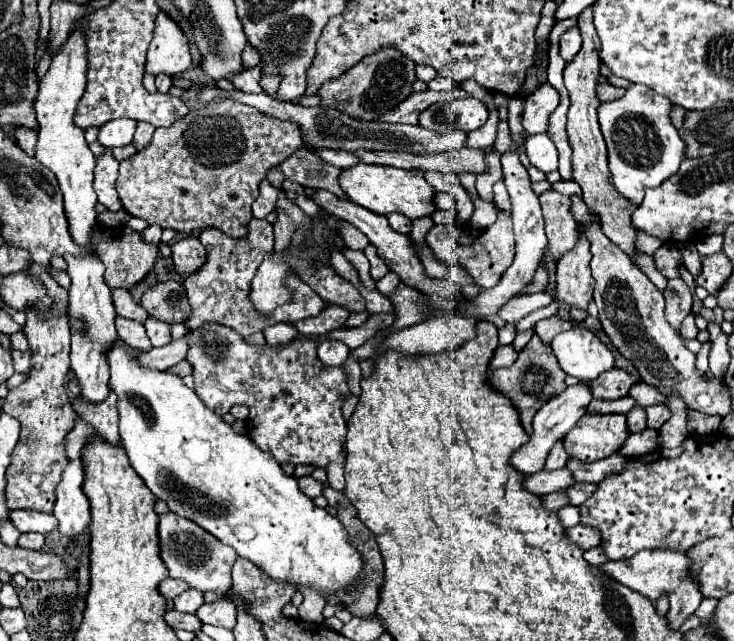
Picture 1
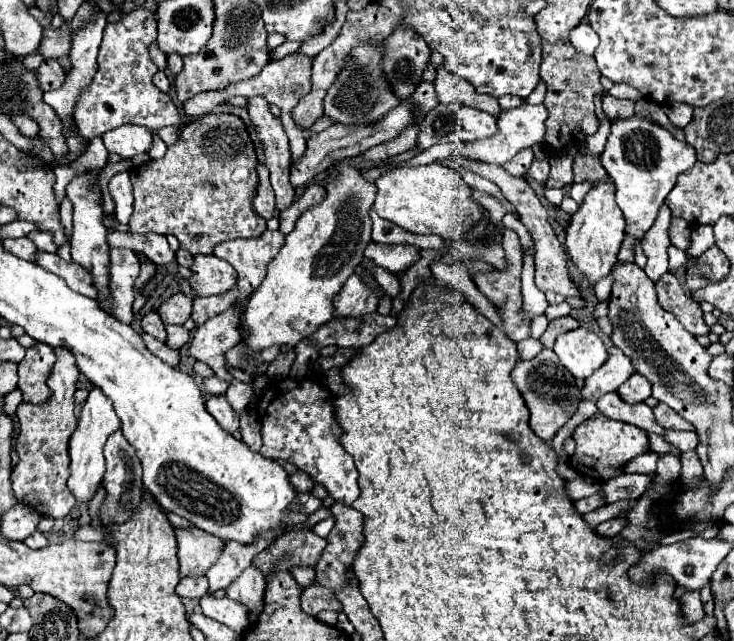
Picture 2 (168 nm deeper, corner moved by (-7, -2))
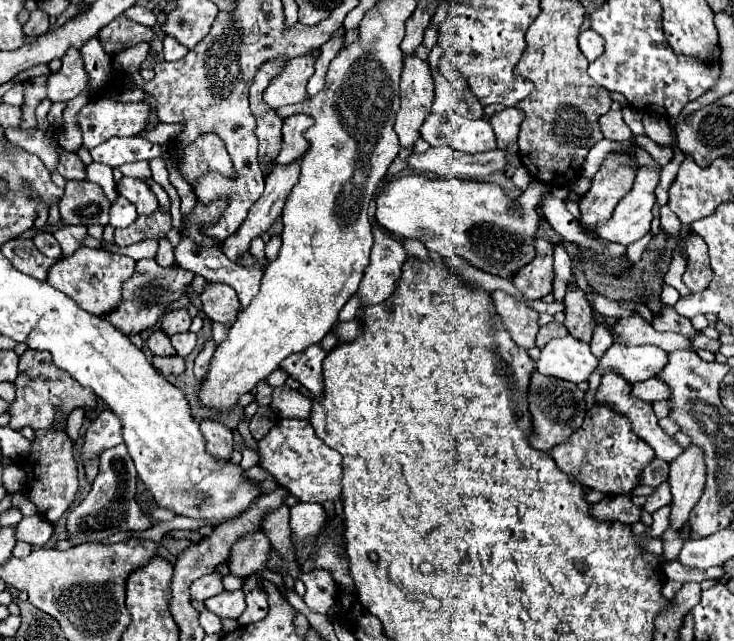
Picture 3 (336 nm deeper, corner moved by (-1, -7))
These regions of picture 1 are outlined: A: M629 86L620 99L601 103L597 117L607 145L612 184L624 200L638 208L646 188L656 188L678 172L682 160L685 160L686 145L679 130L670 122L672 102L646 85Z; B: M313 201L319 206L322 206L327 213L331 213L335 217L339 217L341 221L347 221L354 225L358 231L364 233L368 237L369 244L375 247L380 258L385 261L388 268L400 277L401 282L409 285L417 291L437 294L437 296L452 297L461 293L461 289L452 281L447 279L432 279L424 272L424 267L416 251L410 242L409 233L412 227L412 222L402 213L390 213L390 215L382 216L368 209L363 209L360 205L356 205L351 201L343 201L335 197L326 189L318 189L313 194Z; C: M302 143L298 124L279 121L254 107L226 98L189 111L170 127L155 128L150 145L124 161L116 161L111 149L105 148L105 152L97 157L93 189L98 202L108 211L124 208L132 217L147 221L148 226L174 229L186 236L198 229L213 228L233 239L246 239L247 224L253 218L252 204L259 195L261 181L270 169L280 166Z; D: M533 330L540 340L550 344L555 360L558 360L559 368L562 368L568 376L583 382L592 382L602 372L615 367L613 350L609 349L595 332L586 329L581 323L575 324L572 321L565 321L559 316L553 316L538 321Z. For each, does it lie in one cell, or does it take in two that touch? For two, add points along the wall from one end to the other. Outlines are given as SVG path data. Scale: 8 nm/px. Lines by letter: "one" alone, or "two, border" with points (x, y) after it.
A: one
B: two, border (387, 216), (387, 222), (394, 230), (408, 235)
C: two, border (119, 162), (114, 185), (123, 207)
D: two, border (575, 325), (568, 330), (559, 332), (550, 343)

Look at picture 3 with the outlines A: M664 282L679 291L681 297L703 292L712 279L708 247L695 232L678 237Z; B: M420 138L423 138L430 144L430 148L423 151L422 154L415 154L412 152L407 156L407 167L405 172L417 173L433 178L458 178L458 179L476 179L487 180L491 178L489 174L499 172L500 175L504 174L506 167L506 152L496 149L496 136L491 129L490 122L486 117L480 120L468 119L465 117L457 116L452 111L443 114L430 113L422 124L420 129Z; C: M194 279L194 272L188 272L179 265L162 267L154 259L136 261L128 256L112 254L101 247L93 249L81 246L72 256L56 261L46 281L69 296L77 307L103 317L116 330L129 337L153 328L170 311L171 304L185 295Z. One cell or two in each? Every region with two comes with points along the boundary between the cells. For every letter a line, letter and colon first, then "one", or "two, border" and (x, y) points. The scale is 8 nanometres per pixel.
A: two, border (674, 251), (677, 250), (685, 260), (685, 267), (681, 278), (692, 292)
B: two, border (431, 147), (447, 145), (456, 150), (471, 154), (496, 149)
C: two, border (136, 261), (131, 275), (121, 285), (120, 300), (113, 308), (101, 316)

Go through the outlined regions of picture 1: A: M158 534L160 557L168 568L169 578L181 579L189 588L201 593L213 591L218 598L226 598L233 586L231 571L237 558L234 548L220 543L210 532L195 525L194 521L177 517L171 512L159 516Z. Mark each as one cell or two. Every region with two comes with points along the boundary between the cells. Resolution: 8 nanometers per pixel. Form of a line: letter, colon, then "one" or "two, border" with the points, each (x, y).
A: one

